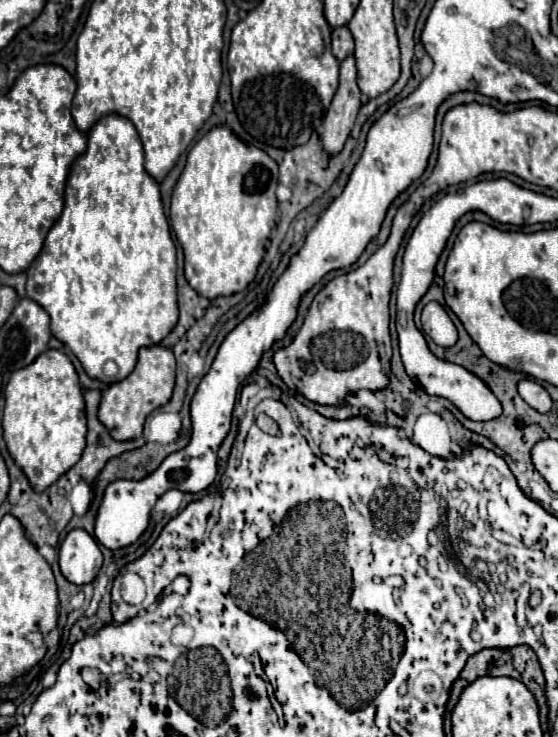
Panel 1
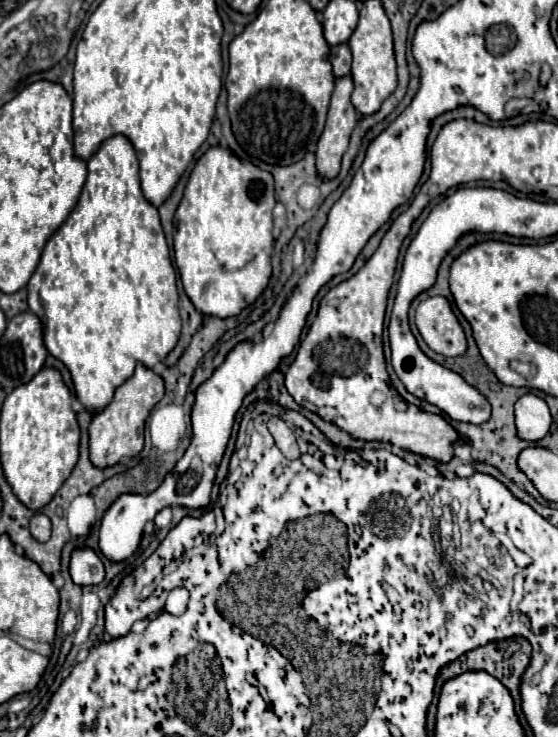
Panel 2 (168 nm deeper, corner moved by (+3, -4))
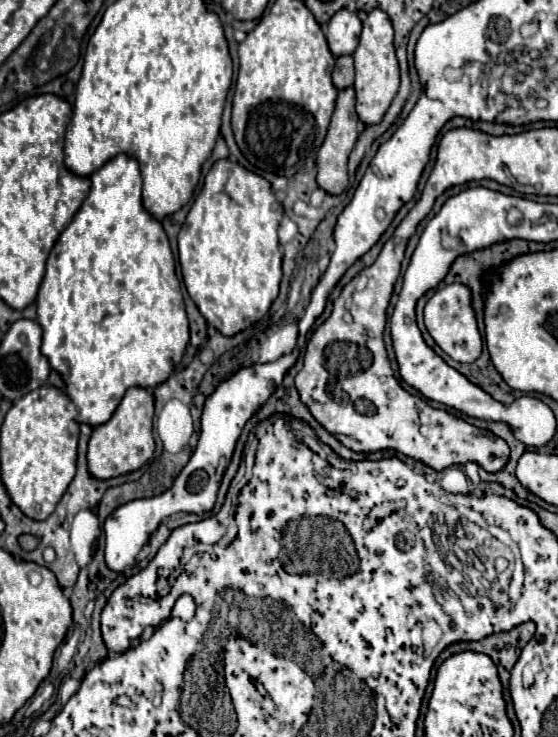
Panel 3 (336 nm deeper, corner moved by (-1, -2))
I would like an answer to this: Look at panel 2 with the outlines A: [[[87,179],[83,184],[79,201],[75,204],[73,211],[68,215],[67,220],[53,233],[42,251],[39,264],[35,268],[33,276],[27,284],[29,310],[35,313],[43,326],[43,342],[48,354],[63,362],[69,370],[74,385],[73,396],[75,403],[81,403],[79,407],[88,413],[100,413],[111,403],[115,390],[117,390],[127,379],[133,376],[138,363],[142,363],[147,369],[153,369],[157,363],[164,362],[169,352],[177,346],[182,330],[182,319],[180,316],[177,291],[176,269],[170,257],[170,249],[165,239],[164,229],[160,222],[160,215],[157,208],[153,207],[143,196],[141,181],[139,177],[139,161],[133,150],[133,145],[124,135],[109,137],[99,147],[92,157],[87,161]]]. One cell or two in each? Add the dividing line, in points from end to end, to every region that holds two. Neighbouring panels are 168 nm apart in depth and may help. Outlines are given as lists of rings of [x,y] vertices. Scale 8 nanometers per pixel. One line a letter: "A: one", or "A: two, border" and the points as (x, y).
A: one

